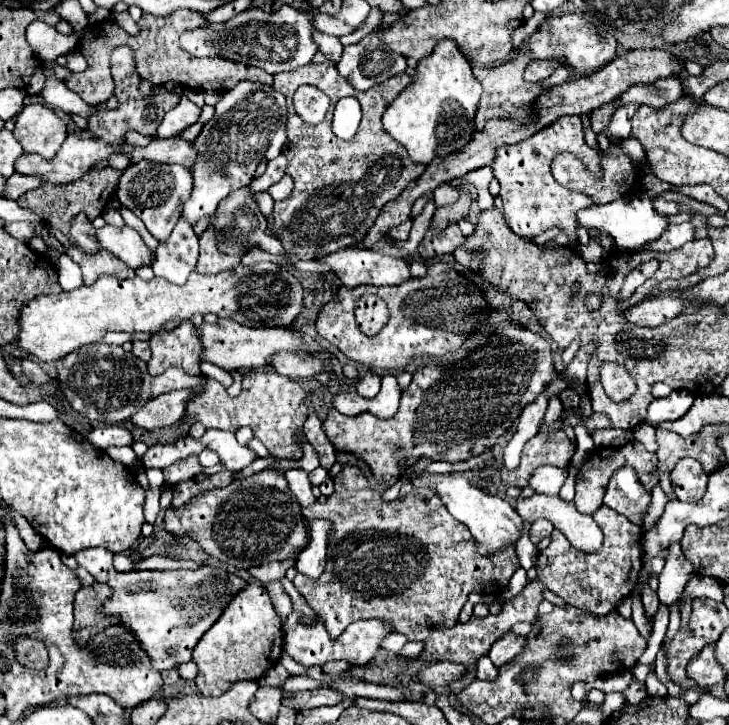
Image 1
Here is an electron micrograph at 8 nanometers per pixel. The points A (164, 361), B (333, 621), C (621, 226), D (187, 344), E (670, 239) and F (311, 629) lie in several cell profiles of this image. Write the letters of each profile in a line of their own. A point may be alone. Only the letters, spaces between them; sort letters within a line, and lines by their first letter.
A D
B
C
E
F

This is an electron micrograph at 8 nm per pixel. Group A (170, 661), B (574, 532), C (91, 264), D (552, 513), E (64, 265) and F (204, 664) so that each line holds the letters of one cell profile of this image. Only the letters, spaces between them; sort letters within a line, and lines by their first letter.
A
B D
C
E
F

